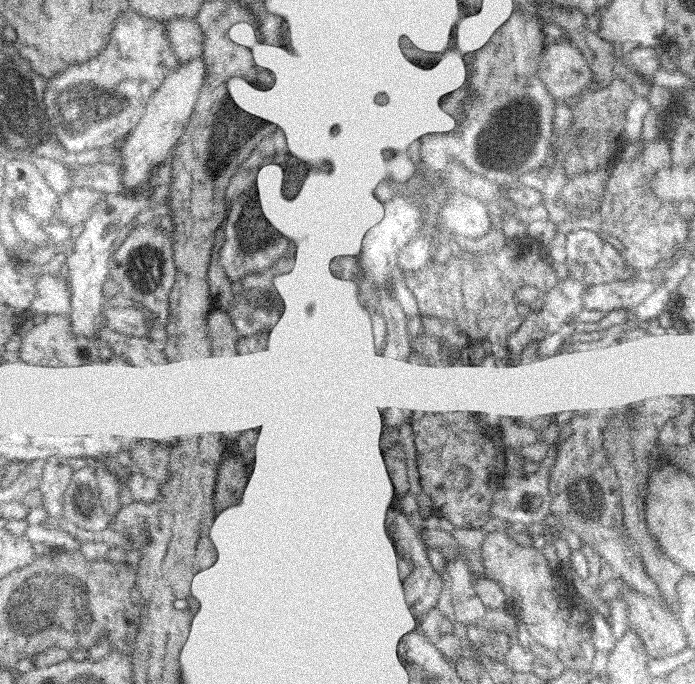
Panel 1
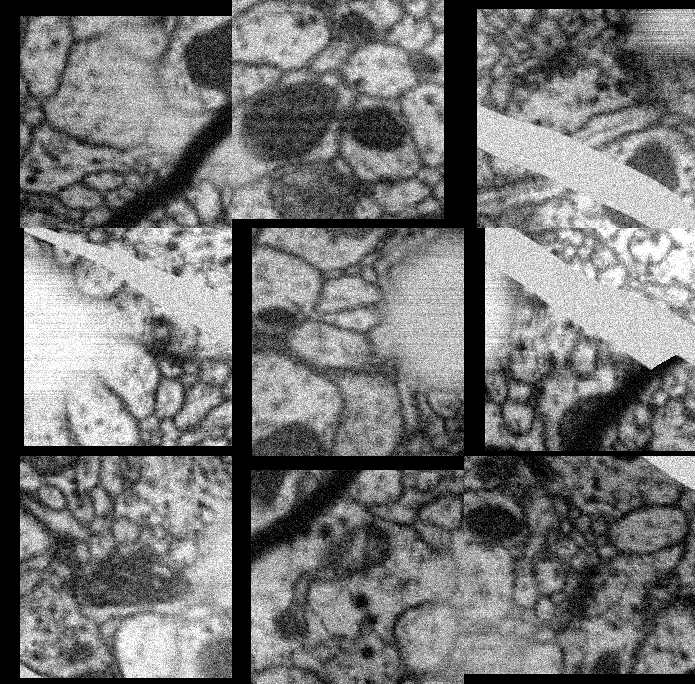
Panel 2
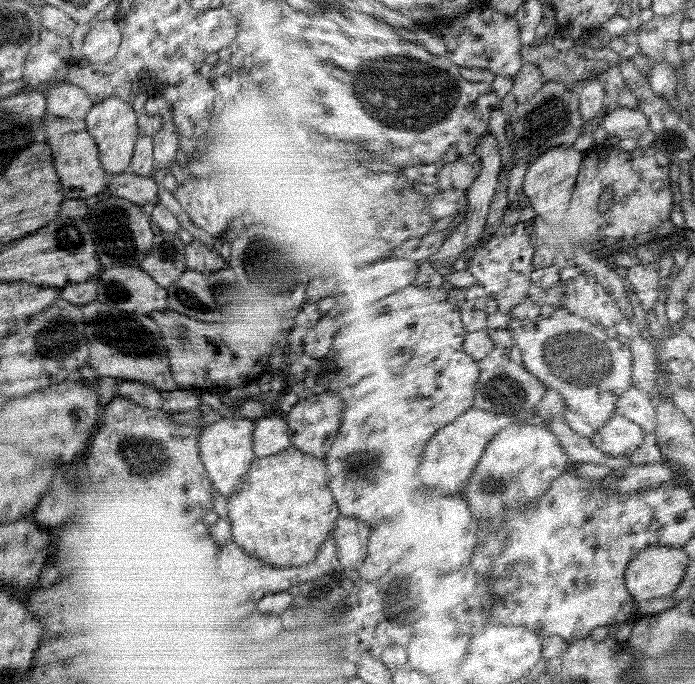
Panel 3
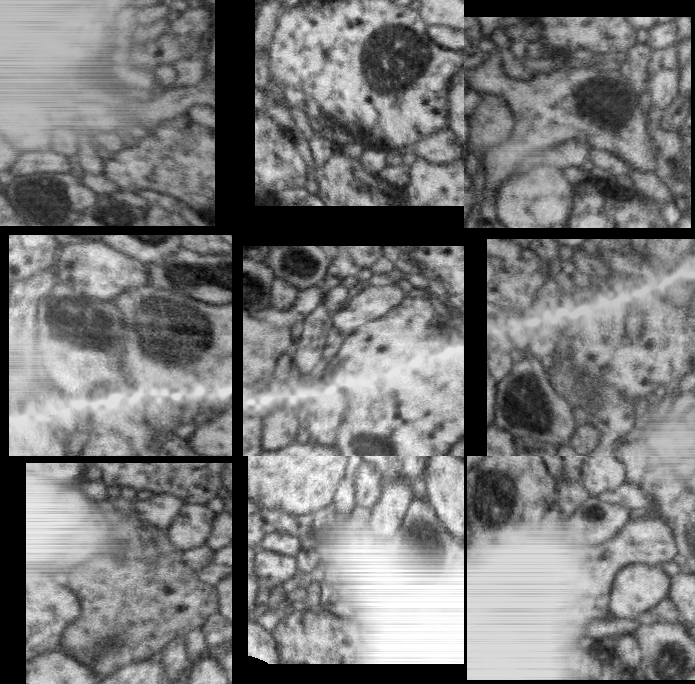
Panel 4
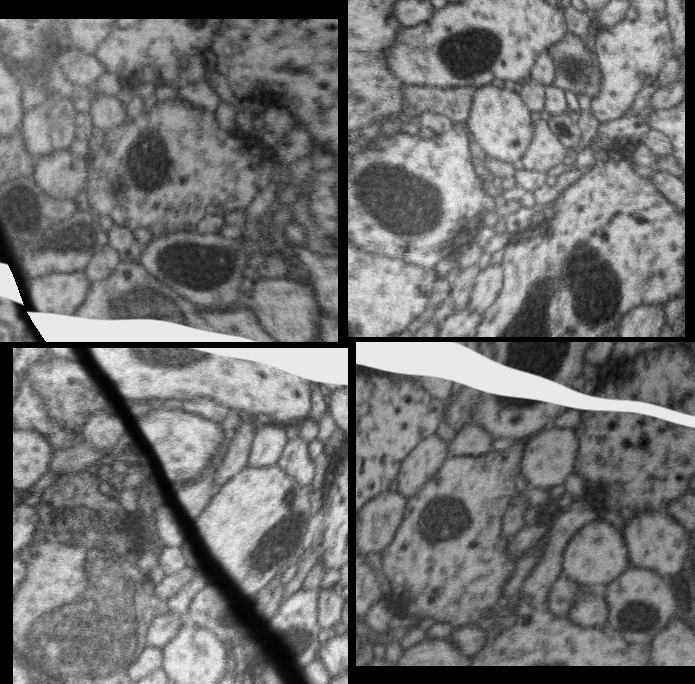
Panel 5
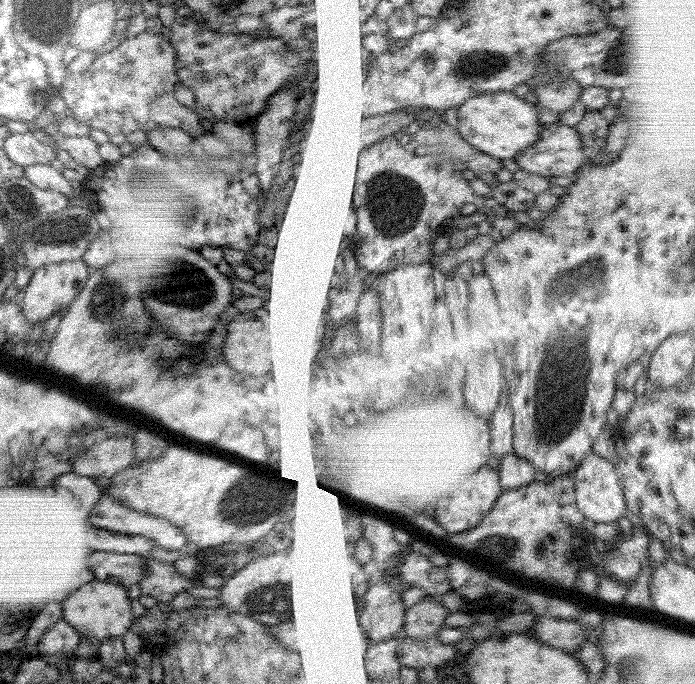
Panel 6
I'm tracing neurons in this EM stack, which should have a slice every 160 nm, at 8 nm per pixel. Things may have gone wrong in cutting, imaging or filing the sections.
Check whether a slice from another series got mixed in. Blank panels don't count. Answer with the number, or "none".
1

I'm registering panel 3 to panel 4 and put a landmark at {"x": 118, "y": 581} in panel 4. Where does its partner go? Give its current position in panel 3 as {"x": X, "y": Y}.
{"x": 62, "y": 612}

